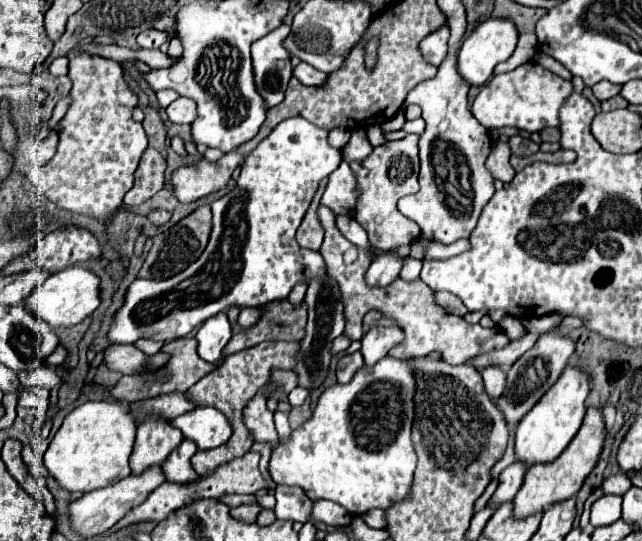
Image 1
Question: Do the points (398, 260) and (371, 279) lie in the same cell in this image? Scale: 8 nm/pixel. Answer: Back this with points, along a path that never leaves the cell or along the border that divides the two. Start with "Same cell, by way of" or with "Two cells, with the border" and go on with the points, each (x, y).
Same cell, by way of (374, 274)

